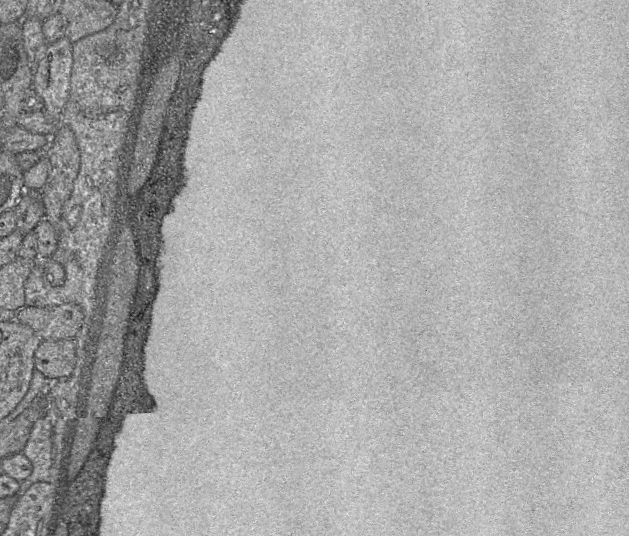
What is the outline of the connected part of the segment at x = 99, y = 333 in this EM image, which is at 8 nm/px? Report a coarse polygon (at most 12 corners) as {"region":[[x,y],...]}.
{"region":[[124,169],[72,428],[93,445],[119,377],[139,262]]}

